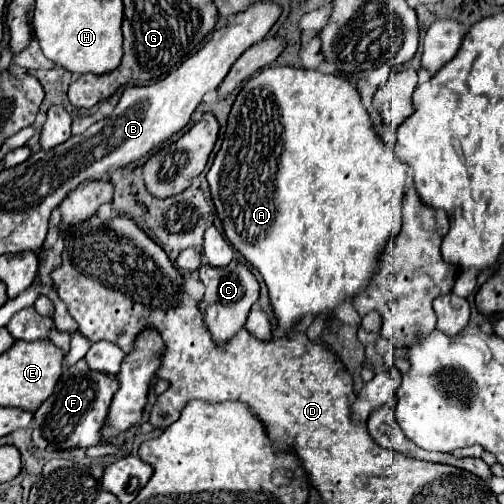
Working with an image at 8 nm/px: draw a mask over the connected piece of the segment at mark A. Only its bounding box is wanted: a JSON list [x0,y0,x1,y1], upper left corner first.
[207,66,409,330]

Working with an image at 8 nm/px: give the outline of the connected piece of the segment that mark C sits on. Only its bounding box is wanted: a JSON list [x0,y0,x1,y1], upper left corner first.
[199,260,259,344]

